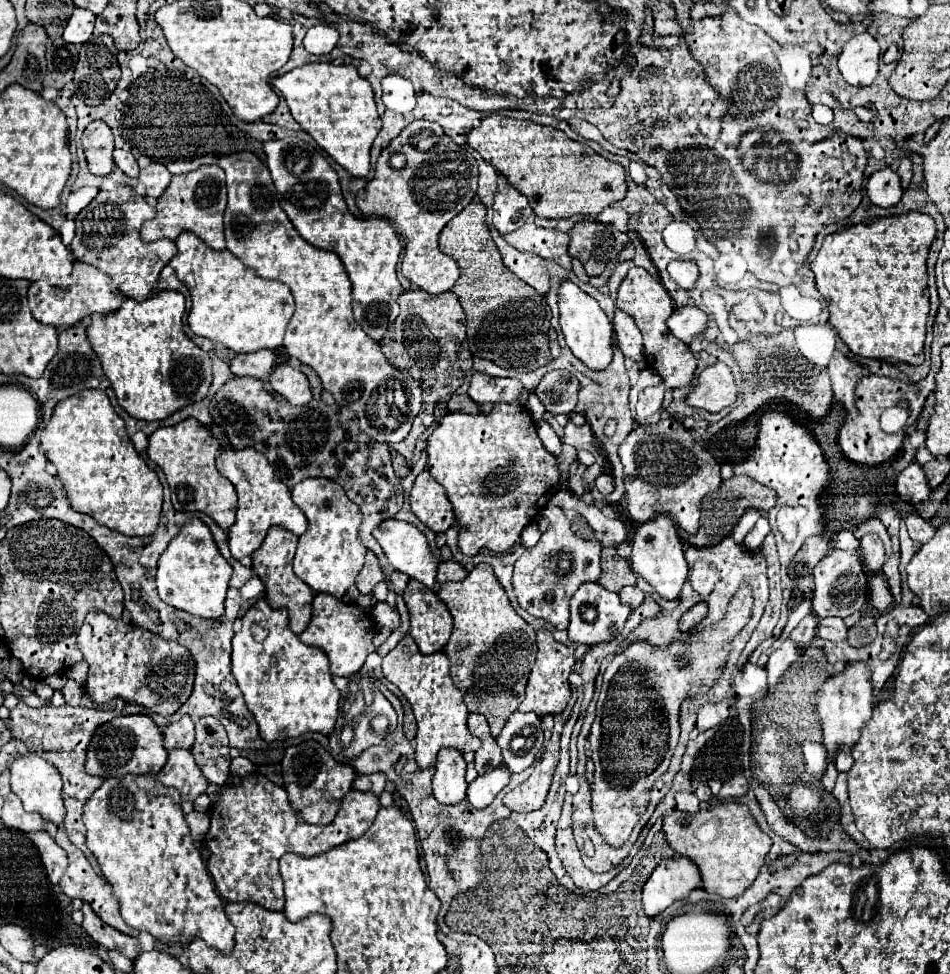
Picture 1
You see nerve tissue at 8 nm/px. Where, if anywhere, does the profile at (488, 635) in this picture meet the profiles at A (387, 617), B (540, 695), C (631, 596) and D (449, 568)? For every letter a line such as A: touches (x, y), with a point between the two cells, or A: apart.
A: apart
B: touches (530, 670)
C: apart
D: touches (456, 581)

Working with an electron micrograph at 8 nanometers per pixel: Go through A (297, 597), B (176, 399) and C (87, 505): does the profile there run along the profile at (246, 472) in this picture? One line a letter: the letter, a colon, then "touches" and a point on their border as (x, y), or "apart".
A: touches (266, 534)
B: apart
C: apart

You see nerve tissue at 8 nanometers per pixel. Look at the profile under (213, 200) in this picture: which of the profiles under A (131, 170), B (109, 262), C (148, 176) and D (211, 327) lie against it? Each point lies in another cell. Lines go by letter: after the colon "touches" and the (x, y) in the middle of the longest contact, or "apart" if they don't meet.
A: apart
B: touches (155, 239)
C: touches (166, 187)
D: touches (200, 239)

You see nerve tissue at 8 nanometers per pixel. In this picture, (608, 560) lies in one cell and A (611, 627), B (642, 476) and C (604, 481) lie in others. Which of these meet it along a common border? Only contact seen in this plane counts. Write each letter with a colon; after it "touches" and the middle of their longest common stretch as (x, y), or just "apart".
A: touches (606, 589)
B: apart
C: apart

